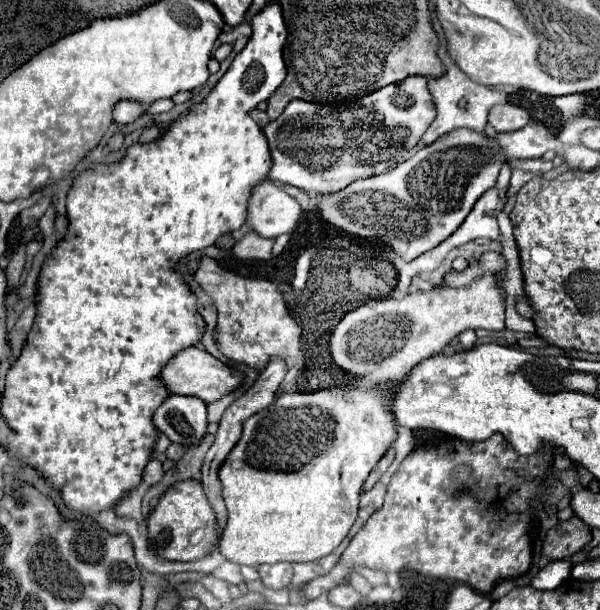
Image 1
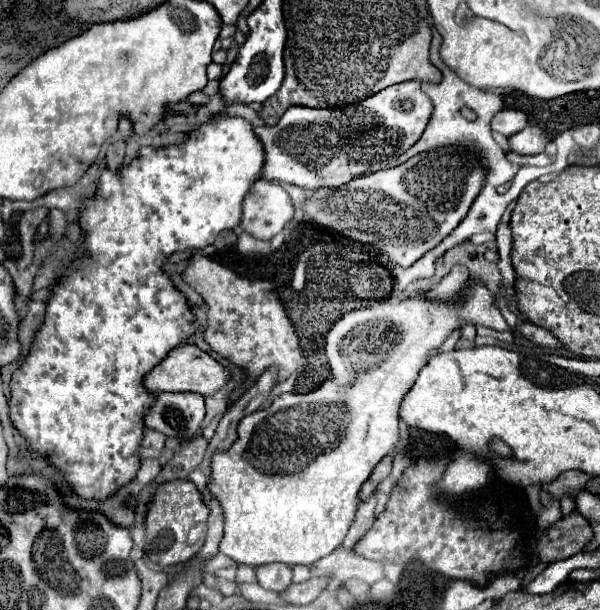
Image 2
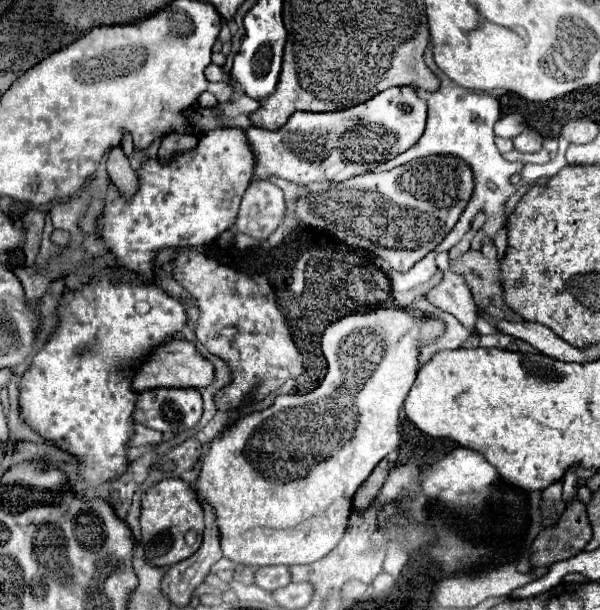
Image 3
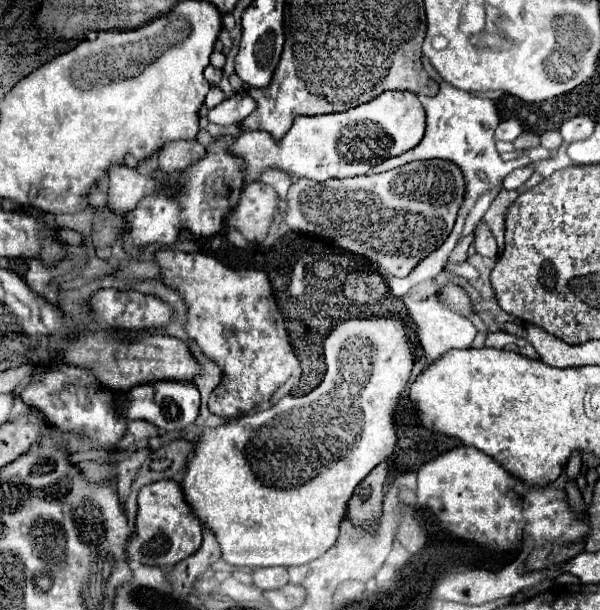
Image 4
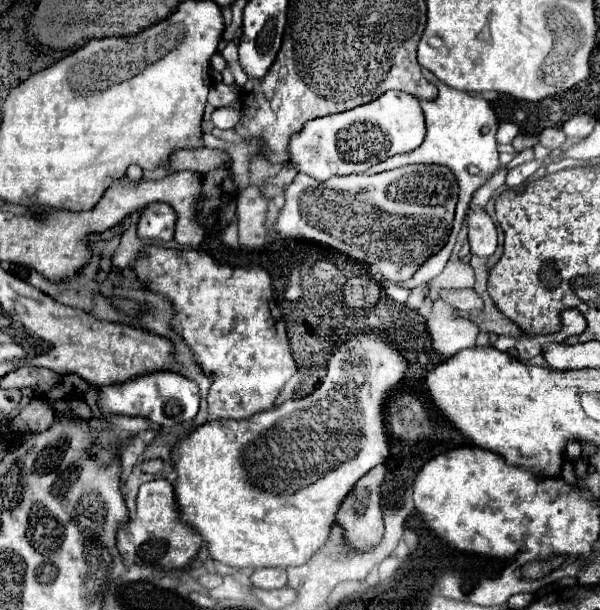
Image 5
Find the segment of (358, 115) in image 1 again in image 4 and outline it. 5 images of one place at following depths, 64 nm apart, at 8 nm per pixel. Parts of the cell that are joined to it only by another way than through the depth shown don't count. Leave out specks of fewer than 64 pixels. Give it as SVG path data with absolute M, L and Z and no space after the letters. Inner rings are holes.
M388 90L380 94L376 100L360 104L352 110L338 112L338 114L322 114L322 116L300 116L296 124L290 128L290 132L284 136L284 140L274 142L272 136L266 132L242 132L236 142L230 144L230 152L238 156L244 164L244 184L254 182L262 170L266 168L278 168L282 172L290 172L296 178L310 178L316 182L324 182L328 178L350 178L366 174L374 164L380 164L386 158L398 156L402 152L412 150L420 144L424 136L424 108L416 94L412 92L400 92L400 90Z

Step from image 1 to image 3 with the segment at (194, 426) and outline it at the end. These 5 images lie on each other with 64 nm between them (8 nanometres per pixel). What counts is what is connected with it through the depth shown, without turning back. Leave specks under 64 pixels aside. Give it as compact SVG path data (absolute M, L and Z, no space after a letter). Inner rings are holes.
M152 388L138 392L132 418L158 432L184 432L202 416L202 396L194 388Z

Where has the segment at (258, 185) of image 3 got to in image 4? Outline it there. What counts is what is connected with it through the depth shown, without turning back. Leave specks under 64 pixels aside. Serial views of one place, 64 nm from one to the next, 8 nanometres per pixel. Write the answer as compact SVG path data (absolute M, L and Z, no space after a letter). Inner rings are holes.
M262 182L246 184L238 206L232 210L230 224L240 230L248 242L264 242L272 216L278 210L278 194Z

